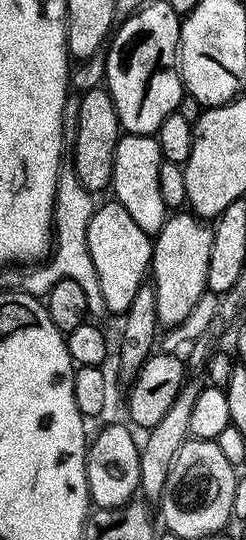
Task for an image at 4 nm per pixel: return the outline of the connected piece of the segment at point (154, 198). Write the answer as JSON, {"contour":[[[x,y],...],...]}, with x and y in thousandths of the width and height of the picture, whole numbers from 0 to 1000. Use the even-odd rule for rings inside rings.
{"contour":[[[496,250],[476,283],[467,285],[467,322],[451,350],[472,376],[533,396],[533,406],[557,413],[565,426],[610,441],[630,441],[687,409],[695,387],[663,370],[663,354],[650,352],[650,315],[663,302],[650,263],[638,252]]]}

